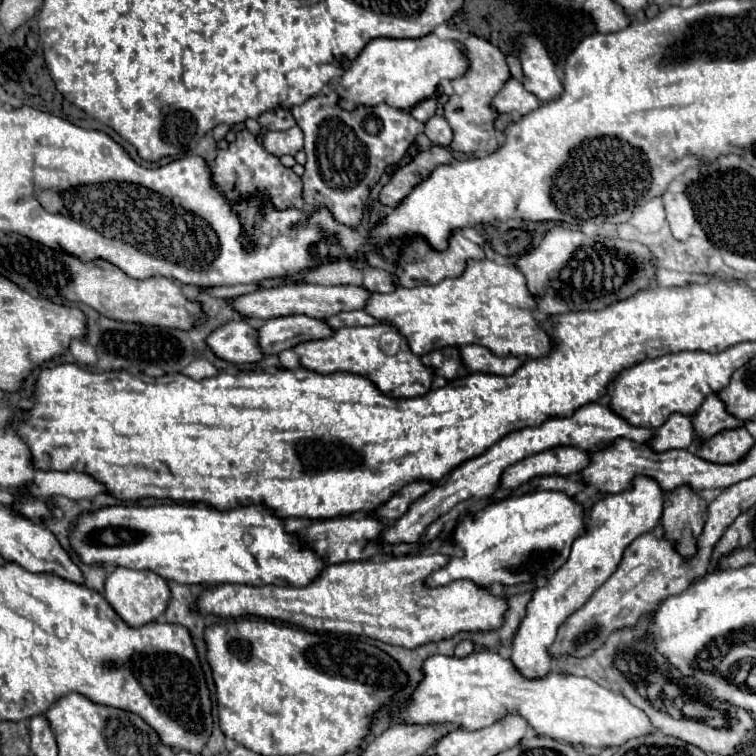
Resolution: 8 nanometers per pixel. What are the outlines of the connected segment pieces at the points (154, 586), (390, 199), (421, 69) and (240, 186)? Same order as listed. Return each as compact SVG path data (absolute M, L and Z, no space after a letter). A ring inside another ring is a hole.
M115 566L105 578L105 598L129 626L137 628L157 620L167 610L171 590L167 580L151 570L129 570L129 568Z
M431 146L429 150L419 152L409 164L393 172L387 186L383 186L383 190L379 192L379 202L391 208L399 206L399 202L413 190L413 186L417 186L423 178L427 178L427 172L433 172L439 164L449 162L453 162L453 156L443 146Z
M427 34L417 40L371 40L355 60L351 60L335 84L339 106L343 110L355 110L357 106L389 104L393 108L411 110L421 100L435 94L437 84L443 78L459 78L469 68L469 60L461 54L461 44L453 40L439 40L435 34Z
M241 130L237 132L237 140L233 144L229 144L227 150L219 150L217 158L215 158L215 164L211 168L211 174L213 174L213 182L219 186L219 190L235 204L235 210L237 214L241 216L241 222L243 222L243 230L249 234L253 230L253 224L261 218L261 210L257 210L255 202L249 202L249 200L243 200L247 198L249 194L255 194L255 192L263 192L271 198L271 202L285 210L285 208L305 208L305 202L301 198L301 190L303 190L303 184L301 184L301 178L291 170L291 168L285 168L277 156L269 154L263 144L257 142L257 138L249 132L249 130Z

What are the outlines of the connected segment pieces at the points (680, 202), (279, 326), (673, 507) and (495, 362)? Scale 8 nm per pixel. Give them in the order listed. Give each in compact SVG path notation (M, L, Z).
M665 192L663 202L665 202L665 212L671 224L673 236L677 240L687 240L695 226L695 212L693 212L691 200L687 198L685 192L679 192L679 194Z
M285 316L271 318L259 330L259 348L263 354L277 356L279 352L293 348L301 342L329 338L333 330L323 322L309 316Z
M679 486L667 492L667 498L669 506L665 506L661 518L665 536L675 542L679 554L689 558L697 550L695 538L703 530L707 502L691 486Z
M477 344L463 346L459 352L461 352L461 362L471 372L487 372L487 374L497 374L497 376L509 374L511 376L513 370L517 370L517 366L521 366L521 358L495 356L487 348L477 346Z

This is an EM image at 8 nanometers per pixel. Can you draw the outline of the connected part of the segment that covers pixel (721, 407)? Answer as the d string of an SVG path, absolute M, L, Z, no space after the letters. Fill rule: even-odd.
M715 394L705 396L701 408L695 412L691 422L693 422L693 430L695 430L695 436L699 438L699 442L709 440L713 434L717 434L721 430L743 426L741 420L727 414L725 404Z

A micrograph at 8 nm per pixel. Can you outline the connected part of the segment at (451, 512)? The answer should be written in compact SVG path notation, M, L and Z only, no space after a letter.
M589 404L579 408L573 416L569 418L551 418L543 422L541 426L535 428L523 428L517 432L511 432L509 436L501 438L497 444L493 444L487 452L481 456L475 456L461 466L457 466L445 480L437 482L427 494L417 498L409 510L389 524L385 532L379 536L381 544L431 544L437 540L443 532L447 532L465 510L477 510L481 506L483 498L491 496L501 482L501 474L507 466L513 462L519 462L531 454L539 454L557 446L575 446L585 452L589 450L599 450L601 446L607 446L615 438L629 438L633 442L647 442L651 438L651 430L637 430L635 426L629 426L629 422L621 422L617 414L609 410L609 406L599 406L599 404Z

